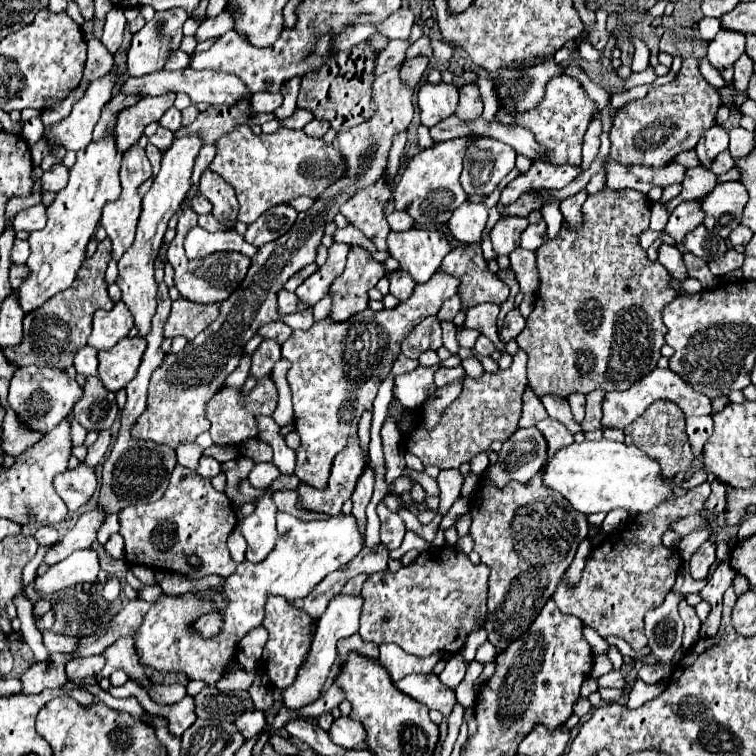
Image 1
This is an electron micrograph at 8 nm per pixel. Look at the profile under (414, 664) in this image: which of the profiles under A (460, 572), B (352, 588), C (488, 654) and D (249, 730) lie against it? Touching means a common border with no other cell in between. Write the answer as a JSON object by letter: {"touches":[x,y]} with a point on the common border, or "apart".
{"A":{"touches":[410,653]},"B":"apart","C":"apart","D":"apart"}

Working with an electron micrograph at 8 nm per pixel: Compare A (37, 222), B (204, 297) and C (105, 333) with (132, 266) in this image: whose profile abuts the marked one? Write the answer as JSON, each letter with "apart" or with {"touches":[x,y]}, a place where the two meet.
{"A":"apart","B":{"touches":[184,197]},"C":{"touches":[129,311]}}

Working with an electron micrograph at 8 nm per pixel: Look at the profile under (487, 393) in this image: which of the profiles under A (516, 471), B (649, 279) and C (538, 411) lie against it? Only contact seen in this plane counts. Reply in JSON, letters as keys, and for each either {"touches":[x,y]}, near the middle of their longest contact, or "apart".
{"A":{"touches":[512,435]},"B":{"touches":[526,363]},"C":{"touches":[522,404]}}

